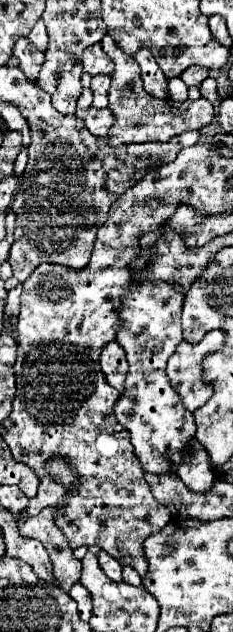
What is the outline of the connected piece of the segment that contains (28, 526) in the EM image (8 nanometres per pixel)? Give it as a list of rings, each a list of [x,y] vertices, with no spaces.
[[[55,507],[43,509],[39,515],[34,517],[20,518],[17,525],[21,535],[25,538],[37,539],[47,549],[55,579],[61,585],[63,591],[69,591],[81,575],[81,561],[73,557],[73,549],[65,541],[65,535],[59,531],[59,527],[53,523]]]

